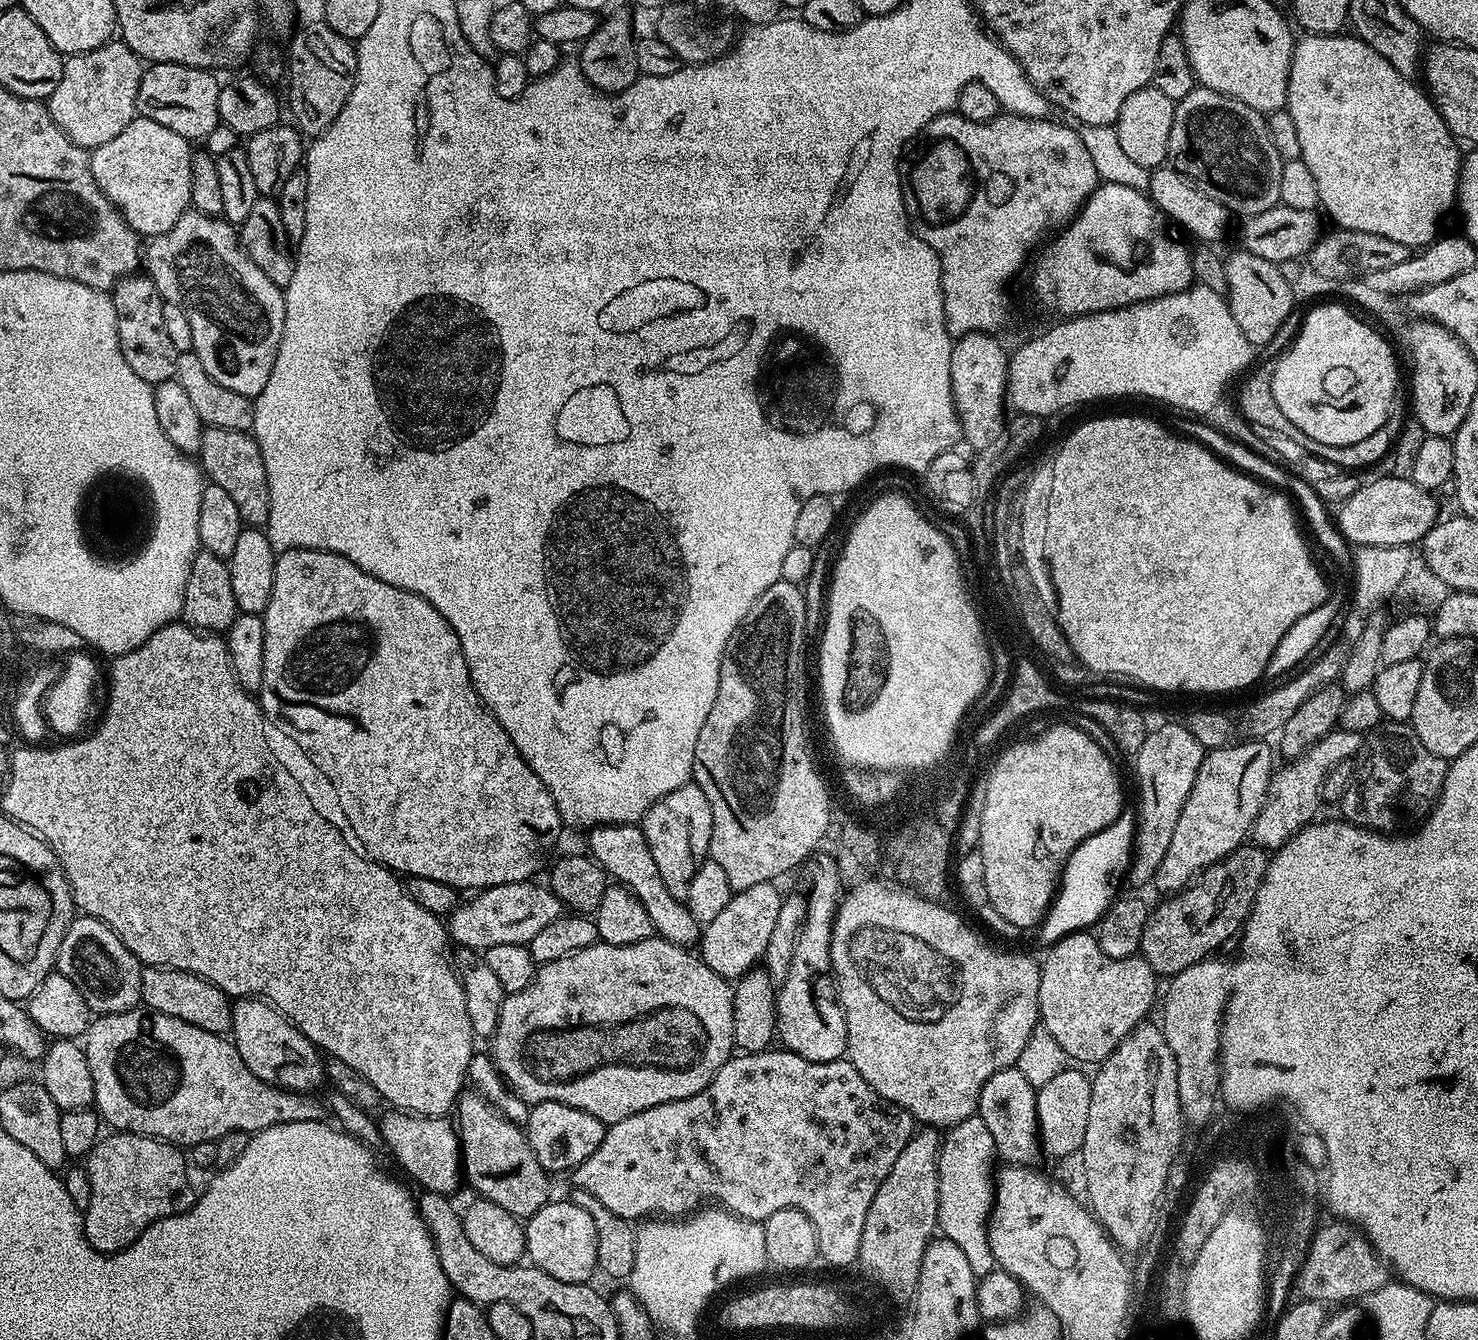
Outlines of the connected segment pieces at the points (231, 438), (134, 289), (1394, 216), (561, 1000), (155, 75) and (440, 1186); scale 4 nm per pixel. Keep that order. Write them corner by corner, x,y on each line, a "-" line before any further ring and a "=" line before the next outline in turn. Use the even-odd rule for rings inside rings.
205,427
198,463
207,479
222,486
238,506
238,514
248,526
267,525
270,514
270,486
260,441
248,432
=
146,274
127,275
110,292
114,302
114,314
118,322
118,338
122,346
122,358
126,358
130,370
150,385
161,384
176,379
180,351
166,334
166,322
162,310
166,303
158,286
-
133,279
133,280
132,280
=
1304,34
1301,37
1301,40
1299,37
1295,41
1292,49
1286,107
1290,118
1294,118
1294,126
1298,129
1298,140
1302,145
1300,159
1306,162
1306,166
1310,166
1310,174
1314,174
1314,182
1318,182
1320,208
1323,211
1328,211
1328,216
1333,220
1333,225
1336,228
1362,230
1366,234
1382,234
1382,238
1391,238
1393,242
1402,242
1402,246
1406,246
1409,250
1423,249
1437,239
1444,215
1451,208
1453,211
1457,207
1456,191
1460,185
1460,165
1462,163
1461,145
1438,114
1431,99
1419,87
1416,89
1409,77
1394,70
1394,66
1390,66
1390,62
1386,62
1386,58
1382,58
1382,54
1378,54
1378,50
1374,50
1374,46
1370,46
1355,34
1334,36
=
655,934
648,940
626,946
597,942
578,950
573,956
558,958
554,962
543,965
542,980
543,976
544,984
534,982
524,992
505,995
496,1034
490,1040
492,1061
504,1075
505,1082
530,1106
542,1102
562,1102
566,1106
586,1110
586,1114
594,1114
594,1118
598,1118
606,1126
617,1124
622,1122
622,1118
630,1118
630,1114
638,1114
642,1110
650,1110
654,1106
662,1106
666,1102
674,1102
698,1094
712,1081
716,1071
733,1055
733,985
723,976
714,974
714,970
710,970
710,966
706,966
706,962
701,960
695,951
689,950
683,944
663,940
=
174,62
149,63
138,86
137,113
145,120
158,122
158,126
166,126
166,130
174,130
174,134
182,134
182,138
190,142
204,141
210,130
221,124
218,114
221,81
215,80
212,74
207,68
195,68
=
403,1110
386,1112
378,1120
380,1133
387,1151
392,1151
405,1174
409,1176
407,1179
413,1185
421,1184
419,1187
425,1192
452,1194
460,1180
462,1184
462,1157
457,1125
443,1116
414,1116

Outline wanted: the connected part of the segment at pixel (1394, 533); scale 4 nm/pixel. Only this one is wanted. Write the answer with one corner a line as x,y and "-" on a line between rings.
1377,475
1376,480
1361,483
1350,498
1346,498
1344,503
1339,505
1334,519
1340,533
1352,546
1365,544
1366,546
1412,546
1423,540
1424,536
1434,527
1438,517
1441,515
1440,508
1436,505
1436,500
1431,491
1420,488
1413,480
1402,477
1390,477

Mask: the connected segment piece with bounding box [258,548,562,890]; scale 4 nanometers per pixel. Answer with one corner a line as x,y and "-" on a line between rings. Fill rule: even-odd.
291,548
276,557
274,586
270,590
270,602
262,615
266,630
266,654
262,686
258,693
260,711
264,716
272,716
272,720
280,723
287,732
292,732
292,736
296,736
296,740
308,748
308,753
315,756
315,765
320,765
333,775
342,789
346,806
352,812
361,817
379,816
372,836
380,864
405,877
434,878
434,882
446,882
457,890
493,888
535,877
535,872
543,866
548,851
560,836
560,811
542,778
530,770
522,754
518,754
514,742
510,742
510,734
502,730
492,711
478,698
470,682
470,670
466,666
458,634
450,622
446,622
446,618
442,618
442,614
438,614
438,610
426,602
426,598
366,574
344,556
333,556
313,548

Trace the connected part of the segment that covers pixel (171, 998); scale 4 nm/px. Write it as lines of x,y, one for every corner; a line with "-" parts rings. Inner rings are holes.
145,967
140,973
140,998
145,1009
182,1018
182,1022
190,1022
219,1036
231,1033
233,1001
218,986
192,972
177,968

